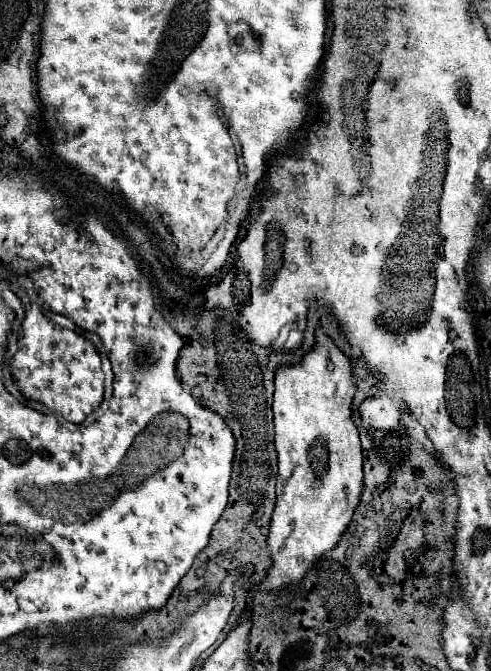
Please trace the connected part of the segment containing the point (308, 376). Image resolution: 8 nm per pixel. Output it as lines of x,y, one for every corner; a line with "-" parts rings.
317,332
317,344
315,348
303,358
303,362
299,366
285,366
279,368
275,374
275,400
273,400
273,412
275,412
275,450
277,450
277,464
279,464
279,474
277,474
277,504
271,516
271,526
269,526
269,536
267,536
267,546
271,552
271,568
267,570
265,580
259,584
261,592
267,590
275,590
275,588
285,588
285,586
293,586
295,590
301,588
301,582
305,578
305,574
309,572
309,568
327,552
331,552
337,542
341,540
343,532
347,530
355,508
359,506
361,500
361,492
363,492
363,454
361,454
361,442
359,442
359,432
355,422
351,420
351,402
353,402
353,394
355,394
355,380
353,380
353,372
351,372
351,364
349,360
337,350
337,346
321,332

